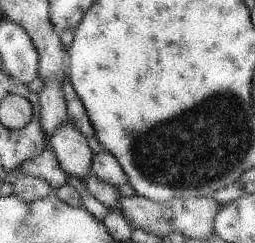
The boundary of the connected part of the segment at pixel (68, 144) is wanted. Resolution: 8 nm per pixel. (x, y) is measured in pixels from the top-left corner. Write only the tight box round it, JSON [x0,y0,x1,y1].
[48,120,94,181]

